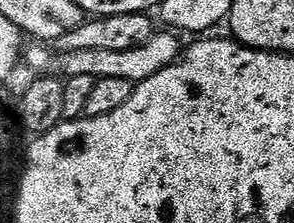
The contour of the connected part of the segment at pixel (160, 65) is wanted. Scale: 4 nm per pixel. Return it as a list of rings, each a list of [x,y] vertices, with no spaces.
[[[155,32],[148,44],[140,44],[140,48],[128,48],[128,52],[85,51],[60,54],[46,44],[30,44],[24,50],[24,66],[38,76],[61,76],[63,79],[72,76],[92,76],[95,80],[113,76],[119,80],[132,80],[140,83],[156,76],[156,72],[164,72],[173,62],[179,61],[180,46],[178,50],[179,35],[174,32],[162,34]]]

